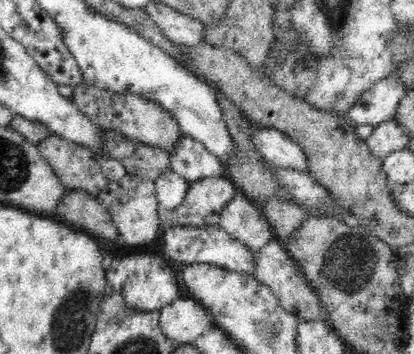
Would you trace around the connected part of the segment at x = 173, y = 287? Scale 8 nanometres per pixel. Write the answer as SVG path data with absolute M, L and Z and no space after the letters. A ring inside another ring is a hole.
M127 255L113 259L106 270L106 281L109 281L109 289L121 294L127 305L146 312L160 310L183 295L178 271L175 273L171 265L157 255Z

